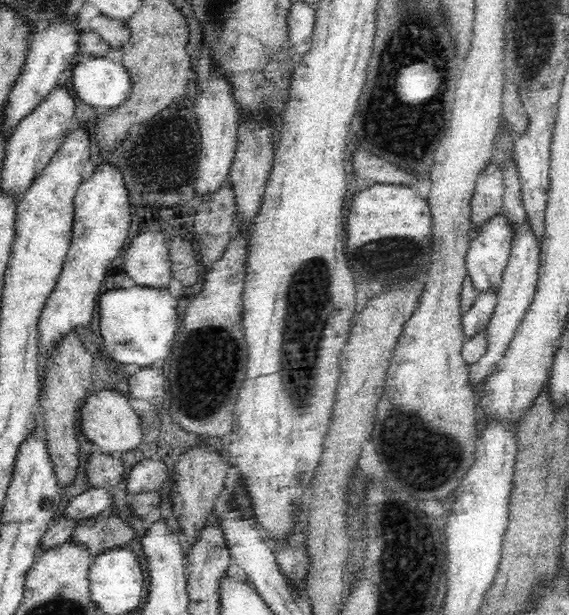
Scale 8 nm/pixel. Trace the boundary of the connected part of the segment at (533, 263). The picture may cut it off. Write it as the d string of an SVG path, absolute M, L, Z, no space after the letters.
M525 215L524 222L515 231L509 261L503 272L503 279L498 290L498 305L496 305L496 310L487 324L487 352L478 363L470 364L471 383L476 389L495 370L500 359L504 358L504 354L512 338L516 335L525 313L532 305L540 276L540 253L541 241L536 238L534 226L530 224L530 220Z

